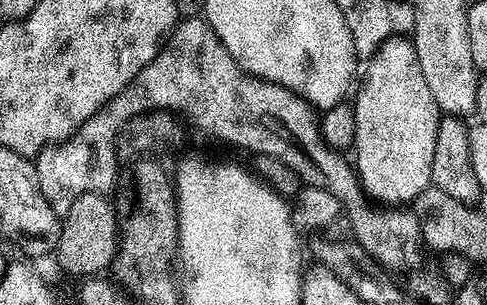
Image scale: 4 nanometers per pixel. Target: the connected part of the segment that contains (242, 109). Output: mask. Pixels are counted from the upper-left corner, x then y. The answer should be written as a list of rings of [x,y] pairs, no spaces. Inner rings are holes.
[[[184,17],[177,22],[176,26],[172,28],[172,34],[168,36],[166,42],[161,46],[160,51],[151,61],[148,62],[146,66],[136,76],[134,81],[130,81],[130,85],[126,85],[126,89],[122,89],[122,93],[118,93],[113,97],[108,104],[102,109],[98,109],[98,113],[94,113],[94,117],[90,117],[85,123],[80,126],[79,129],[69,139],[65,139],[62,143],[52,143],[48,147],[44,147],[36,154],[34,157],[34,162],[36,164],[36,172],[38,173],[38,185],[42,185],[42,197],[46,197],[46,201],[50,201],[50,209],[54,209],[54,213],[58,216],[63,217],[64,214],[70,209],[70,205],[74,205],[74,201],[78,197],[82,197],[86,193],[98,193],[99,195],[104,195],[108,193],[108,190],[116,183],[116,162],[118,162],[118,156],[116,153],[116,138],[120,135],[120,131],[128,124],[128,120],[138,117],[139,115],[144,115],[147,111],[171,111],[177,116],[189,119],[196,127],[201,127],[208,135],[213,135],[216,139],[221,139],[224,143],[237,143],[240,147],[249,147],[252,153],[259,152],[260,138],[264,135],[264,127],[269,127],[272,131],[280,131],[284,127],[284,131],[293,139],[294,142],[300,146],[299,154],[303,156],[306,160],[309,155],[312,158],[309,159],[312,163],[316,163],[315,167],[320,167],[320,171],[324,171],[324,179],[328,179],[328,187],[332,187],[332,193],[334,197],[338,197],[341,208],[352,218],[352,235],[351,238],[354,240],[359,247],[366,249],[366,253],[370,253],[370,257],[374,257],[379,261],[380,266],[384,268],[385,271],[391,273],[393,276],[400,277],[403,273],[404,267],[416,267],[420,262],[423,261],[426,248],[420,237],[420,222],[417,221],[415,210],[405,209],[400,205],[377,205],[370,198],[367,191],[365,191],[363,184],[360,183],[360,177],[356,173],[356,168],[351,162],[348,163],[343,159],[345,157],[339,150],[333,148],[324,139],[324,133],[321,130],[321,120],[318,118],[317,108],[313,107],[312,104],[307,103],[301,95],[296,95],[290,89],[286,89],[282,85],[277,83],[271,83],[265,79],[259,79],[256,75],[249,75],[248,72],[242,69],[242,65],[238,65],[238,61],[234,61],[234,57],[228,51],[224,40],[222,38],[221,32],[215,31],[211,25],[208,24],[207,19],[203,17]]]

